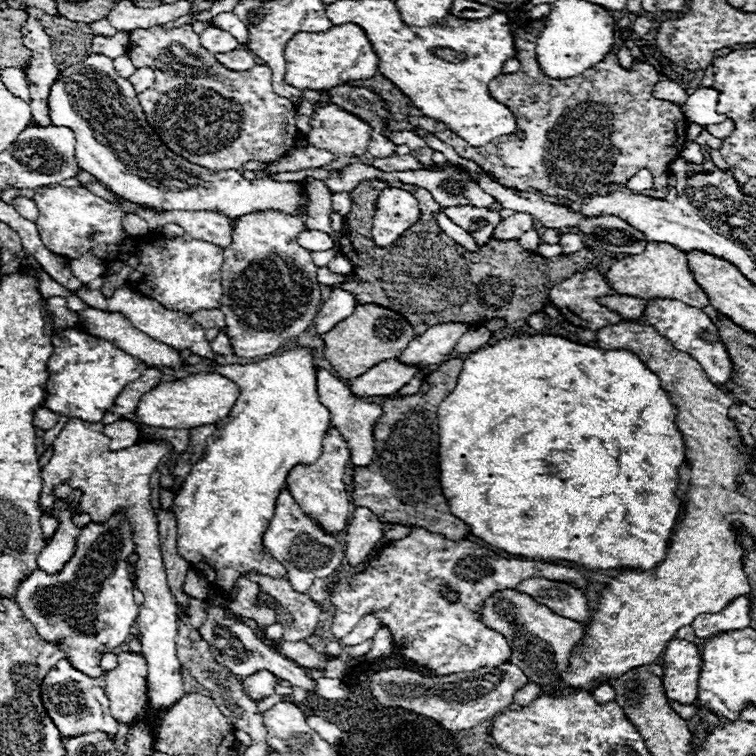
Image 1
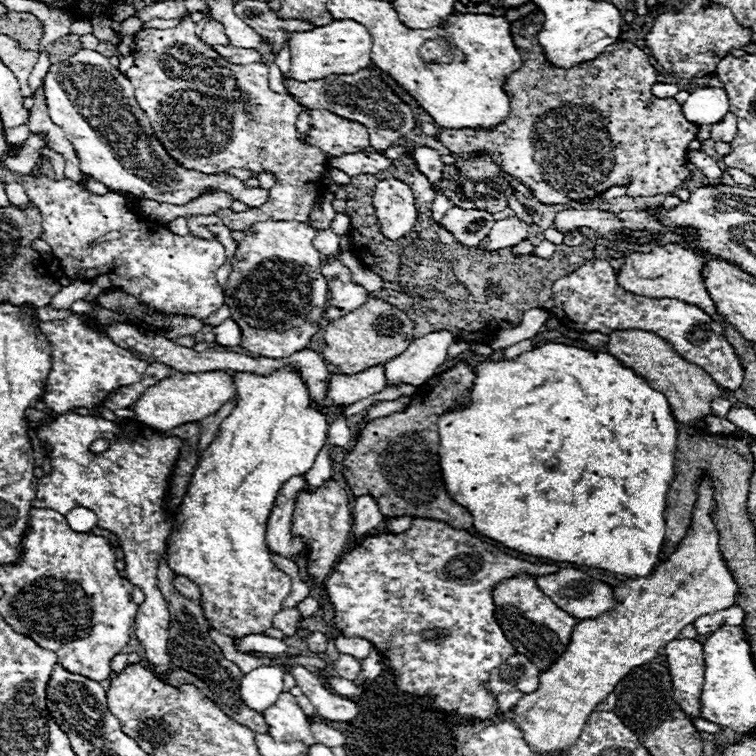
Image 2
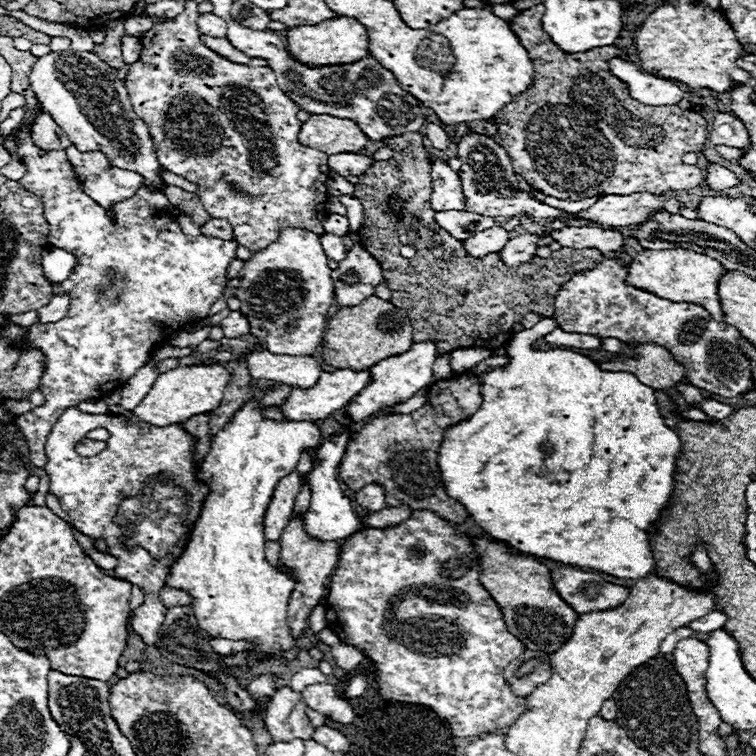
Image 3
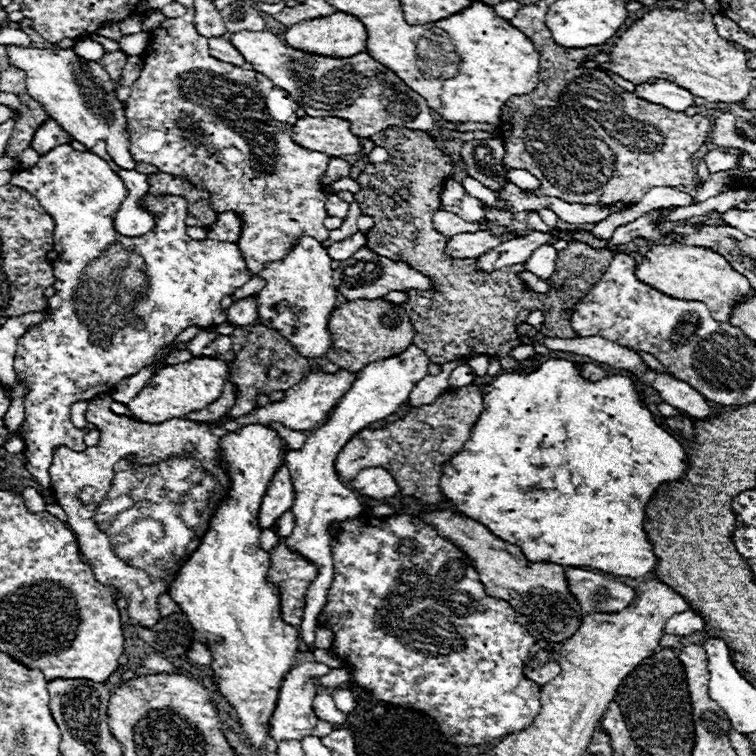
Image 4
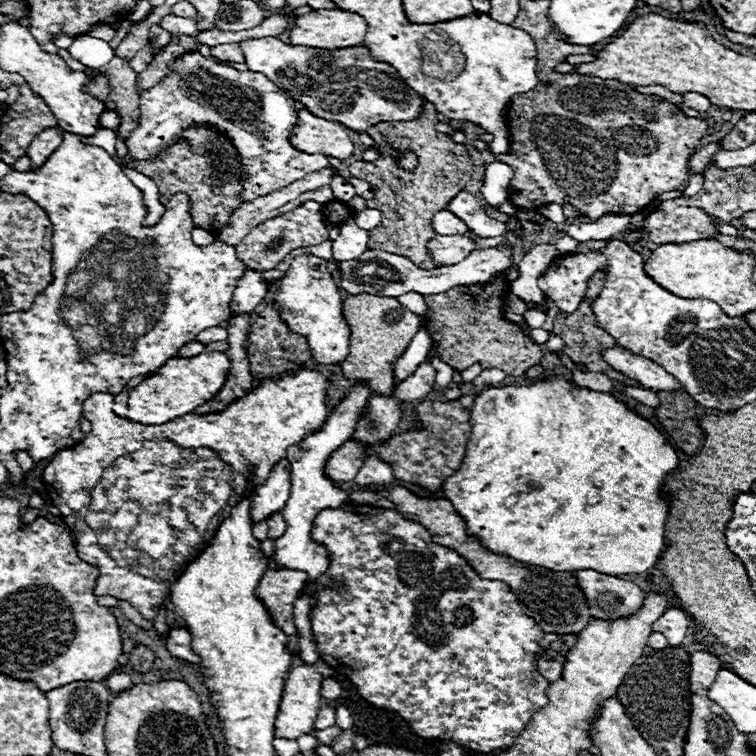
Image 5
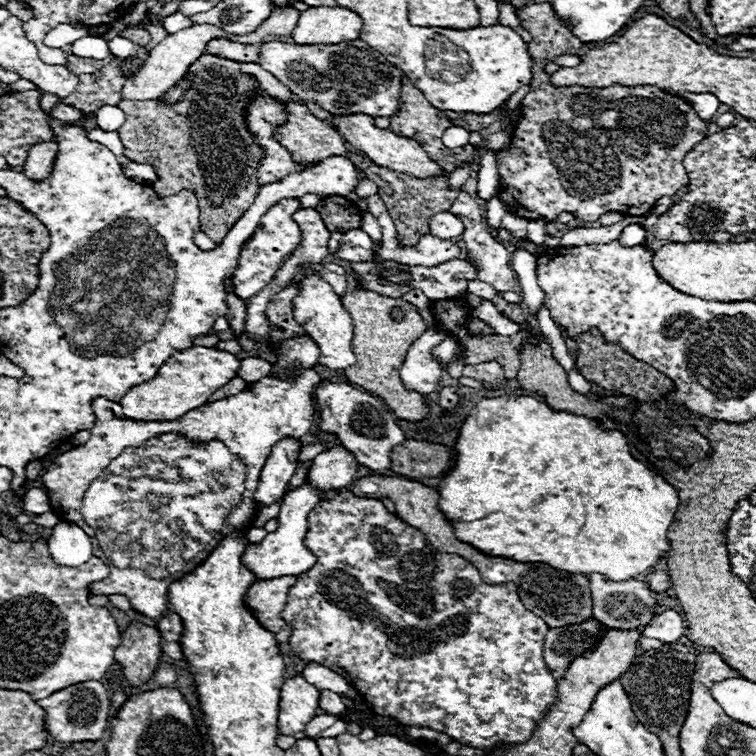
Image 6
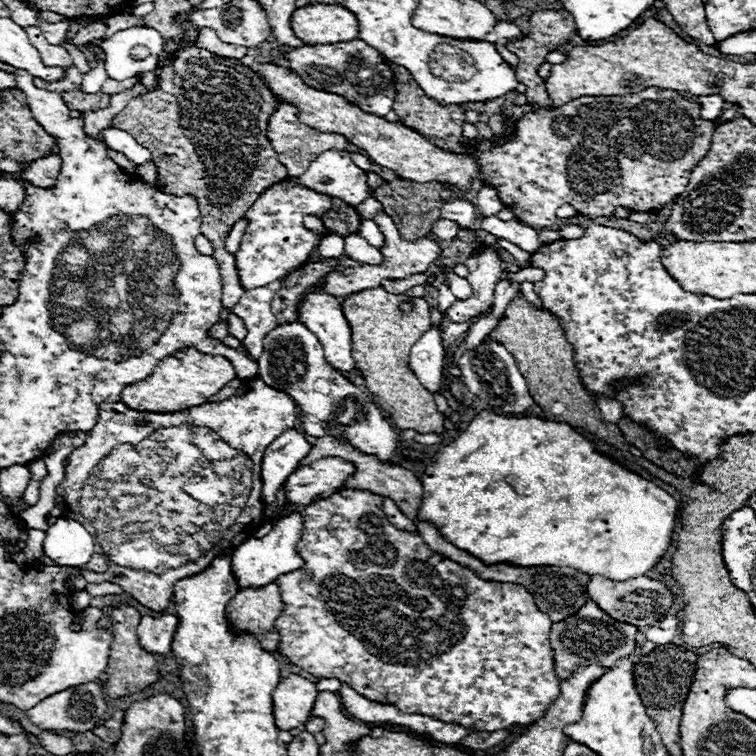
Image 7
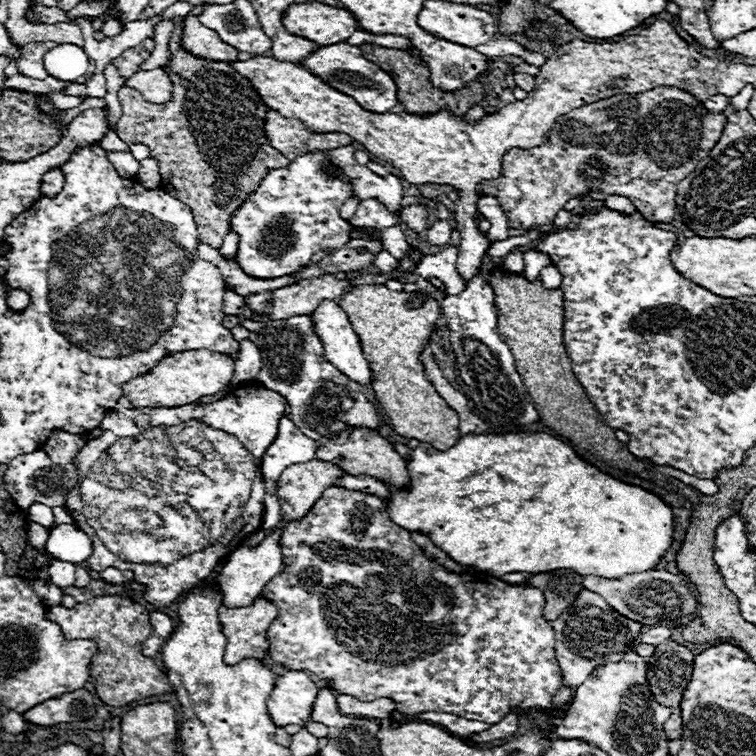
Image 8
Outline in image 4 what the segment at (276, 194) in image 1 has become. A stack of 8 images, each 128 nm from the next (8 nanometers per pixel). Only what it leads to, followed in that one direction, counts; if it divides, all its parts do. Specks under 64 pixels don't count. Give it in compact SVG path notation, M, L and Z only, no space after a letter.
M8 46L8 58L12 64L26 72L28 94L38 100L42 108L46 108L46 114L56 120L64 132L72 136L72 140L84 144L86 148L92 148L98 140L104 140L108 144L108 154L120 168L136 168L138 162L130 154L130 130L124 114L124 104L116 96L114 80L100 64L78 58L72 48L38 50Z

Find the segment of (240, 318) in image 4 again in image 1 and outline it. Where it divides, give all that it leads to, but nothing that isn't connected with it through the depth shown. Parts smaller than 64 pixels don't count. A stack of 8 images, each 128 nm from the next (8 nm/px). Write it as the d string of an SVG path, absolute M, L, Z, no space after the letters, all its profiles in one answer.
M220 330L220 334L210 342L210 348L214 350L214 354L220 354L220 356L232 354L232 346L230 346L230 340L224 330Z

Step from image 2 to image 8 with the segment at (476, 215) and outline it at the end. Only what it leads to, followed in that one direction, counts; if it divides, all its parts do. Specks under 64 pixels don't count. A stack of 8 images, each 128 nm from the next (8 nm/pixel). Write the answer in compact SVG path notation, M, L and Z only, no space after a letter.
M436 220L428 230L428 242L434 244L434 246L448 244L450 242L450 232L452 232L452 226L446 220Z

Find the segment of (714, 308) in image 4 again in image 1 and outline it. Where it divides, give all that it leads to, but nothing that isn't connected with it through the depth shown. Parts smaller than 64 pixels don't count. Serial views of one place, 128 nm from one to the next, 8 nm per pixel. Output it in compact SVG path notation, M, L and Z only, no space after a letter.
M648 242L646 250L642 254L626 256L626 258L614 262L608 268L608 272L604 274L604 278L617 294L646 299L671 298L680 300L684 304L690 304L694 308L704 308L710 302L706 292L696 284L690 268L688 268L686 254L680 248L666 244L666 242Z

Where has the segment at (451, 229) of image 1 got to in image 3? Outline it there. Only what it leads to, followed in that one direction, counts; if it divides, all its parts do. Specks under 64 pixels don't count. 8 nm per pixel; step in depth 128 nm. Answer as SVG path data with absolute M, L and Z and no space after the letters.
M440 158L432 160L432 210L442 212L446 208L464 208L464 194L458 174Z

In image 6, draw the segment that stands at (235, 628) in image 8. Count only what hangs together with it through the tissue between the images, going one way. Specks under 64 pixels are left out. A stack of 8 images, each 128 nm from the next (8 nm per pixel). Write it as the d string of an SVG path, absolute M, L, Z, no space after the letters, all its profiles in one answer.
M282 576L272 580L256 580L246 594L246 604L252 608L254 616L260 620L260 624L276 634L278 642L290 640L290 626L280 618L286 600L288 590L296 584L296 576Z

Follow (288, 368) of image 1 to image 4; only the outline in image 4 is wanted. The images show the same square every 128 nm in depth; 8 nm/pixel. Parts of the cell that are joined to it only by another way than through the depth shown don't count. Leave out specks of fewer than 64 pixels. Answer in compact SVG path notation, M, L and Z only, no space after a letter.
M248 424L236 432L230 432L220 438L220 456L226 462L224 470L230 476L230 492L218 504L206 534L202 536L200 546L190 554L190 558L182 564L176 578L172 580L168 594L180 606L186 616L190 616L190 624L194 628L194 638L198 642L210 644L214 650L212 670L218 690L228 698L228 702L236 708L240 724L248 734L248 740L254 748L264 746L264 738L268 734L270 714L276 708L276 696L280 688L280 680L294 666L294 654L298 652L300 634L294 626L282 620L280 612L280 588L268 582L270 558L260 548L260 524L258 524L258 508L262 498L270 486L272 476L286 462L286 442L278 436L276 430L268 426Z

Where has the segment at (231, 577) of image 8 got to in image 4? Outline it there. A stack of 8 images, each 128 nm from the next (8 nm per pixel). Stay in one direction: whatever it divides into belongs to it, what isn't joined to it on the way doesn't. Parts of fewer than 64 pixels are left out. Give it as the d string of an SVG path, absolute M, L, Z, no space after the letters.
M414 344L398 356L390 356L386 360L368 364L366 368L362 368L356 374L358 380L352 384L350 392L346 396L342 396L342 400L334 408L332 416L328 418L328 422L308 436L302 450L290 450L286 456L286 462L288 462L286 466L292 474L292 484L294 484L294 492L296 492L294 508L292 508L296 526L294 526L294 532L286 540L292 550L296 550L302 556L306 556L308 560L312 560L320 570L318 578L314 580L314 584L310 584L306 592L304 616L302 616L302 624L298 628L302 640L308 644L308 650L314 650L316 618L326 604L326 596L328 596L328 590L332 584L334 564L332 564L330 542L336 536L338 522L354 520L356 516L360 516L364 512L358 498L348 488L344 488L344 484L340 482L336 468L334 468L336 456L356 432L364 430L370 422L382 420L382 418L398 412L398 408L408 402L412 388L422 378L428 376L428 364L430 364L430 360L424 354L424 350Z

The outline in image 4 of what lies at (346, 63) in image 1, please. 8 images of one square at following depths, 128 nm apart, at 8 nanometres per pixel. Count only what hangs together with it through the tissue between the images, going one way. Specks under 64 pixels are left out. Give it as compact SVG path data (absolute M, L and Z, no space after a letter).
M334 12L324 18L306 20L306 22L290 26L286 30L286 44L290 48L300 48L302 52L310 52L310 54L318 54L318 56L348 58L358 52L366 52L366 28L356 16Z

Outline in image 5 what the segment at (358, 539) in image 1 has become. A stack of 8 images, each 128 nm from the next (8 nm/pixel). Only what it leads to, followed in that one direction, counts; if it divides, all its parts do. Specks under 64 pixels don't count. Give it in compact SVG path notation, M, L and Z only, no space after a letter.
M368 456L368 460L364 462L364 466L360 468L360 472L356 474L354 482L362 488L384 488L384 486L392 486L394 484L394 474L390 464L378 460L376 456Z

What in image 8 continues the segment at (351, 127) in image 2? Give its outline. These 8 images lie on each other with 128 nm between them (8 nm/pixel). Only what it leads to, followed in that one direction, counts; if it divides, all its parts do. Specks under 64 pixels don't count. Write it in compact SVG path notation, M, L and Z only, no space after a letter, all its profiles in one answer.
M274 110L266 114L266 138L270 140L272 148L282 152L288 160L296 160L296 156L304 156L306 152L342 148L354 142L350 136L342 132L310 132L300 120L284 118Z

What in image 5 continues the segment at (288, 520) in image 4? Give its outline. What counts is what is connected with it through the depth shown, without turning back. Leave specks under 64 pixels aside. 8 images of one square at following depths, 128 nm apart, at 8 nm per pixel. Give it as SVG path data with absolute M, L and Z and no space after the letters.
M274 514L274 516L270 516L266 522L268 522L268 526L270 526L270 538L272 538L272 540L280 538L280 536L286 532L286 520L284 520L282 514Z

